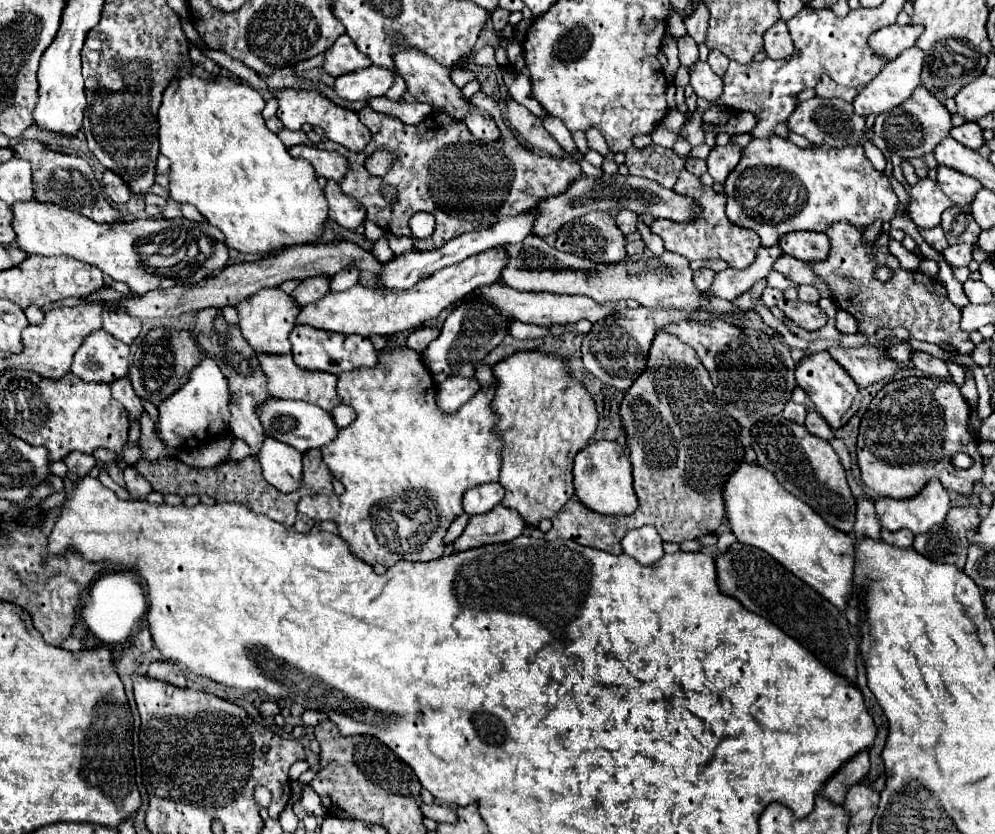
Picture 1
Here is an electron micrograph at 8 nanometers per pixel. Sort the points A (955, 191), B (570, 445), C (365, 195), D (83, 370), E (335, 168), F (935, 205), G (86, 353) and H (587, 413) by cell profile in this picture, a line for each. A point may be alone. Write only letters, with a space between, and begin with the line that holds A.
A
B H
C
D G
E
F

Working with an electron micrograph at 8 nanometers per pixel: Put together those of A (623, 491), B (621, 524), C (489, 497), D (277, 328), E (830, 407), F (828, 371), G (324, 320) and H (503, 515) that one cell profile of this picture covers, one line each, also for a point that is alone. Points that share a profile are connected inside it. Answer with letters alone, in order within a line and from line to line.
A
B
C
D
E F
G
H

